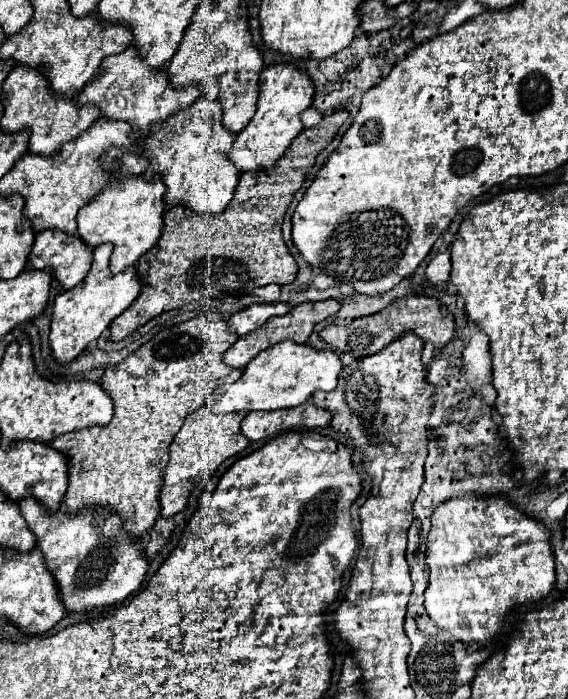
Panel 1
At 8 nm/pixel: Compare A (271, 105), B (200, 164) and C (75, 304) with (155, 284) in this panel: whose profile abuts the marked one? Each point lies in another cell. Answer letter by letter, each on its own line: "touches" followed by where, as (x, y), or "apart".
A: touches (276, 160)
B: touches (206, 212)
C: touches (134, 300)

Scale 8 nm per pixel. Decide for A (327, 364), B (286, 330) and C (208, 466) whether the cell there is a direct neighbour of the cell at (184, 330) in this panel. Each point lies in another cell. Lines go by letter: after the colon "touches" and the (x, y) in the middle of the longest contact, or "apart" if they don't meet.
A: touches (223, 384)
B: touches (225, 351)
C: touches (169, 455)

